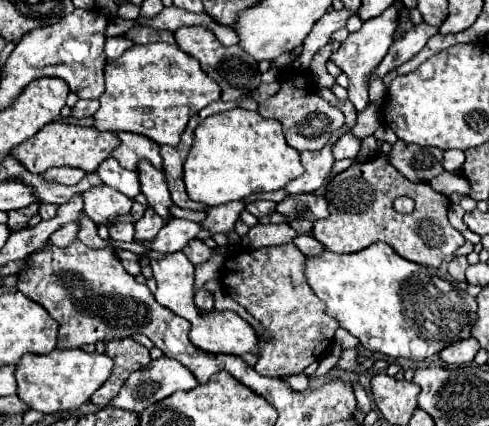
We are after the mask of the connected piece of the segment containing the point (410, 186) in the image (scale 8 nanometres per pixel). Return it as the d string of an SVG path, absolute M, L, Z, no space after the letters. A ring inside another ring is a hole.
M383 152L367 162L355 162L345 172L333 176L325 186L325 200L329 202L329 218L313 222L313 236L327 250L337 254L351 254L373 242L387 242L401 258L439 268L445 258L465 244L463 234L447 220L449 198L435 192L425 182L409 182L391 166L389 156ZM399 196L415 200L415 210L411 214L399 214L393 210L393 200Z

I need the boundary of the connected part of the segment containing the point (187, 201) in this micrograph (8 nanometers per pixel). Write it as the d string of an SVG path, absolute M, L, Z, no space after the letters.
M217 100L217 102L211 102L207 108L199 110L187 124L183 136L181 136L181 142L179 146L171 148L171 146L161 146L161 158L163 158L163 170L165 170L165 180L167 180L167 186L169 186L169 192L171 192L171 200L179 206L179 208L189 208L189 210L205 210L201 204L195 204L185 188L183 188L183 162L187 158L187 152L193 144L193 134L195 134L195 128L199 126L201 120L205 120L207 116L211 114L217 114L217 112L225 112L225 110L231 110L233 106L237 106L235 102L223 102L223 100Z

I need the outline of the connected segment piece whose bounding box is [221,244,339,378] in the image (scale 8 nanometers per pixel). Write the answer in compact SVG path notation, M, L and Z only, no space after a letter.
M295 244L267 246L261 250L243 252L227 258L221 272L221 284L227 294L241 304L271 336L265 340L259 336L259 360L255 370L261 376L291 376L303 372L311 362L319 360L333 344L337 320L331 318L321 300L311 292L303 276L305 254Z

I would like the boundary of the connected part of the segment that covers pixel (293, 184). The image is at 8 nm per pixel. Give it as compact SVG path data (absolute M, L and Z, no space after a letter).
M333 140L317 150L317 152L301 152L301 164L305 168L305 172L291 180L285 190L291 192L291 194L297 194L297 192L315 192L323 186L325 178L331 174L331 168L335 164L335 156L333 156Z

